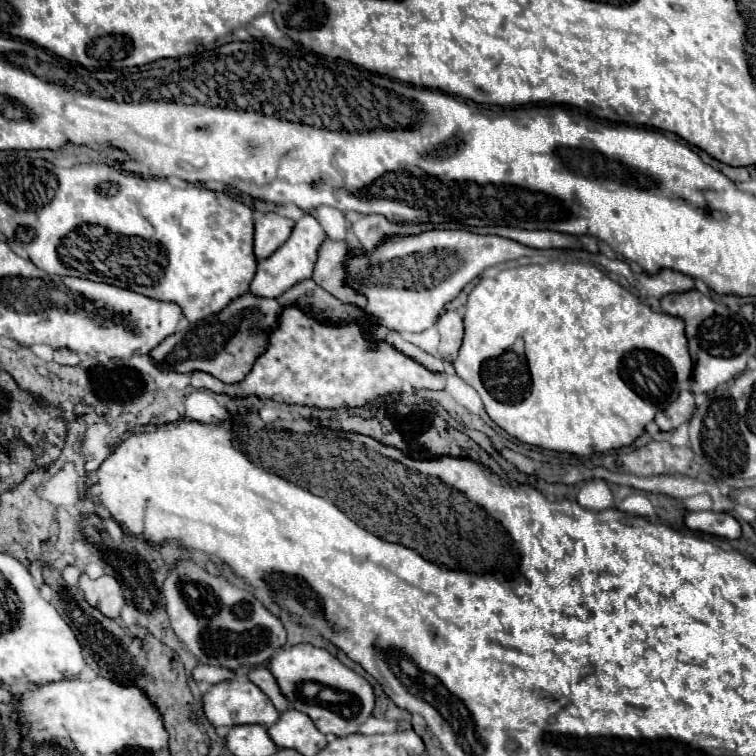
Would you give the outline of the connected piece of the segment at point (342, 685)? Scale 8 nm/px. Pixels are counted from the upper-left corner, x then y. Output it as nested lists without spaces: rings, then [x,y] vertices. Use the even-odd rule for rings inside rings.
[[[309,643],[279,649],[271,657],[267,669],[277,679],[277,685],[281,693],[289,699],[289,705],[297,711],[307,713],[315,727],[325,735],[333,733],[337,737],[345,737],[357,733],[359,725],[363,725],[371,717],[375,705],[371,685],[325,649]]]

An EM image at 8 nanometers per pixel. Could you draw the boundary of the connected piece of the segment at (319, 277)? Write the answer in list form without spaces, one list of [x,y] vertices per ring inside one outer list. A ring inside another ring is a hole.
[[[327,239],[319,249],[319,259],[315,265],[313,281],[317,285],[323,285],[323,289],[339,297],[341,301],[351,301],[353,305],[363,307],[367,299],[359,297],[359,293],[351,293],[351,289],[343,285],[343,261],[347,259],[347,253],[349,253],[347,243]]]

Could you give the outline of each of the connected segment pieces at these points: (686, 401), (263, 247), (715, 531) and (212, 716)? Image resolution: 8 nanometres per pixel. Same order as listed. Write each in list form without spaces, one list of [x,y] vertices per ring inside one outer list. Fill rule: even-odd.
[[[681,391],[673,403],[655,415],[655,423],[661,431],[671,431],[687,423],[691,419],[691,413],[695,413],[695,395],[691,391]]]
[[[265,213],[255,221],[255,255],[259,261],[267,259],[291,233],[291,219],[277,213]]]
[[[695,511],[685,513],[683,517],[685,525],[693,531],[725,537],[725,539],[737,539],[741,535],[741,527],[737,519],[733,519],[729,513],[715,513],[715,511]]]
[[[235,677],[229,681],[221,681],[217,685],[211,685],[211,689],[203,695],[203,711],[209,723],[215,727],[235,727],[243,723],[271,727],[279,719],[279,713],[269,701],[269,697],[245,677]]]

